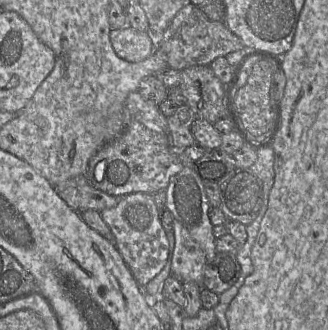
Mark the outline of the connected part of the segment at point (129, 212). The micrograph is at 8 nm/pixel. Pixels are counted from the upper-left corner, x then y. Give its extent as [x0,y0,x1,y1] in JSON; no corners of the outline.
[100,193,169,287]

